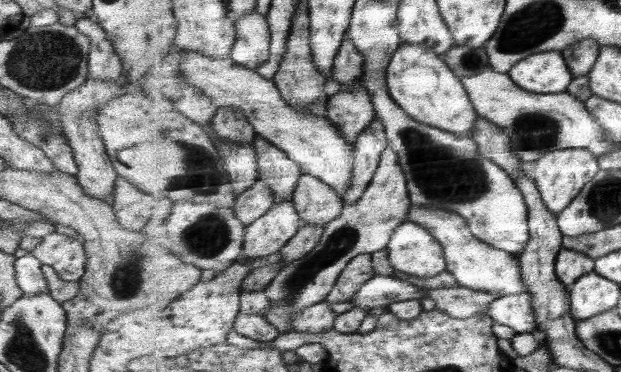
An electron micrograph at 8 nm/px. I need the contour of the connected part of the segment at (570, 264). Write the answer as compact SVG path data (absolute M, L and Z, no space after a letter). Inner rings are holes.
M564 248L556 267L559 278L571 288L582 276L596 270L596 259L587 253Z

